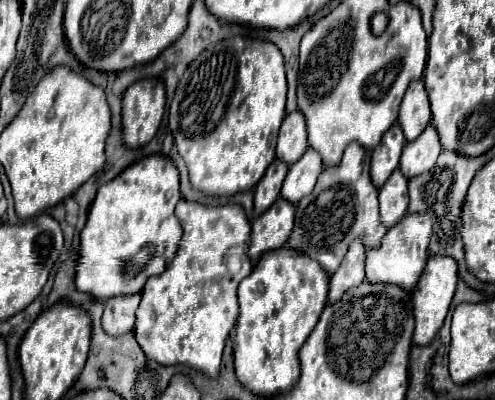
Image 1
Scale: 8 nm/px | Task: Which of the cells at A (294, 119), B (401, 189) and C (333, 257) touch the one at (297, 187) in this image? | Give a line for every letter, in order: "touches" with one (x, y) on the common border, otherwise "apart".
A: touches (299, 157)
B: apart
C: touches (313, 187)

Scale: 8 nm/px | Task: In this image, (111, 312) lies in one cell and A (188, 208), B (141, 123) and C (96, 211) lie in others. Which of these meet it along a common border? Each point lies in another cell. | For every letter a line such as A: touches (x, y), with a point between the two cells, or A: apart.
A: touches (136, 312)
B: apart
C: touches (123, 294)

